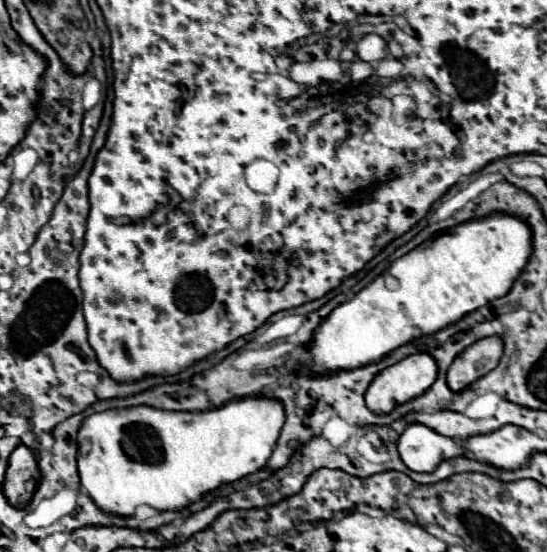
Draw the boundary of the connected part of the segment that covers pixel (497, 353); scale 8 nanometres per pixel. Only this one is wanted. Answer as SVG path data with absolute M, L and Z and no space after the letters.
M499 335L475 341L451 363L447 371L447 385L453 391L469 387L473 381L495 369L501 355L503 355L503 339Z

